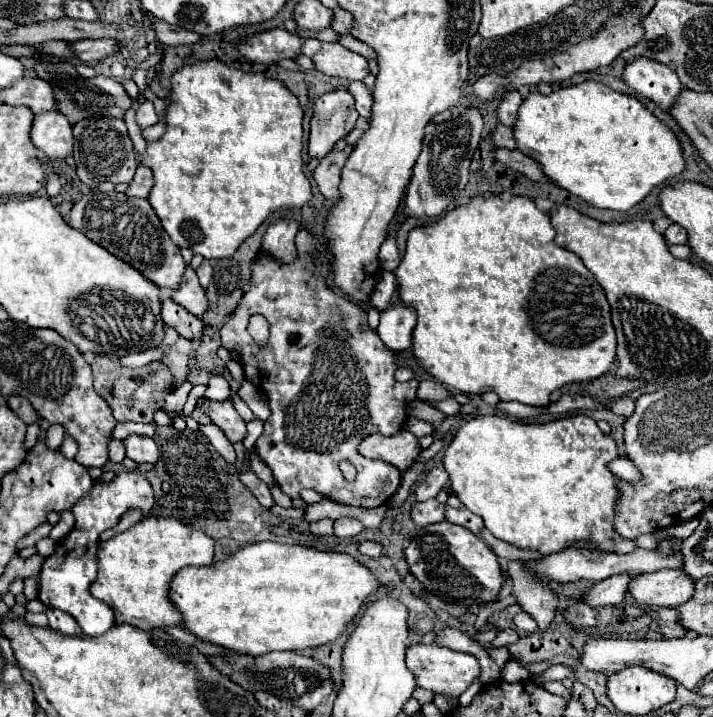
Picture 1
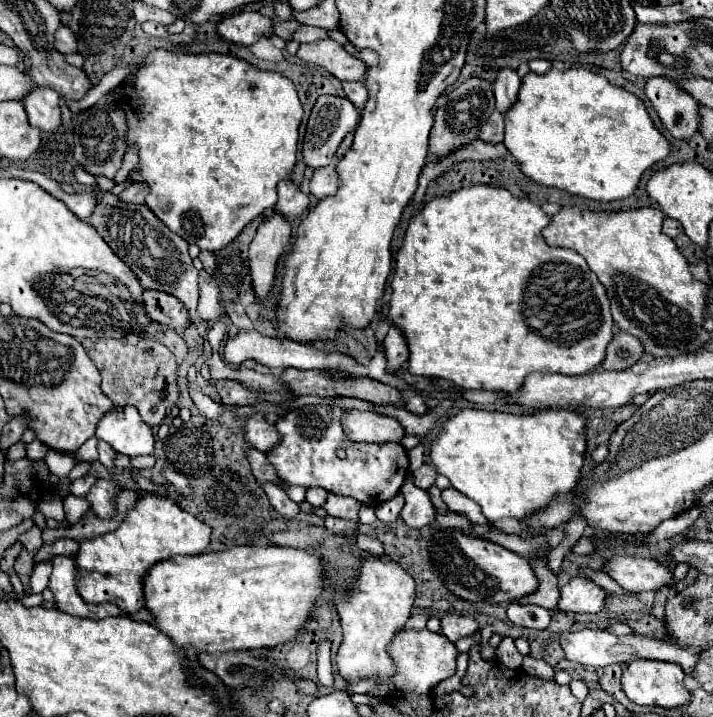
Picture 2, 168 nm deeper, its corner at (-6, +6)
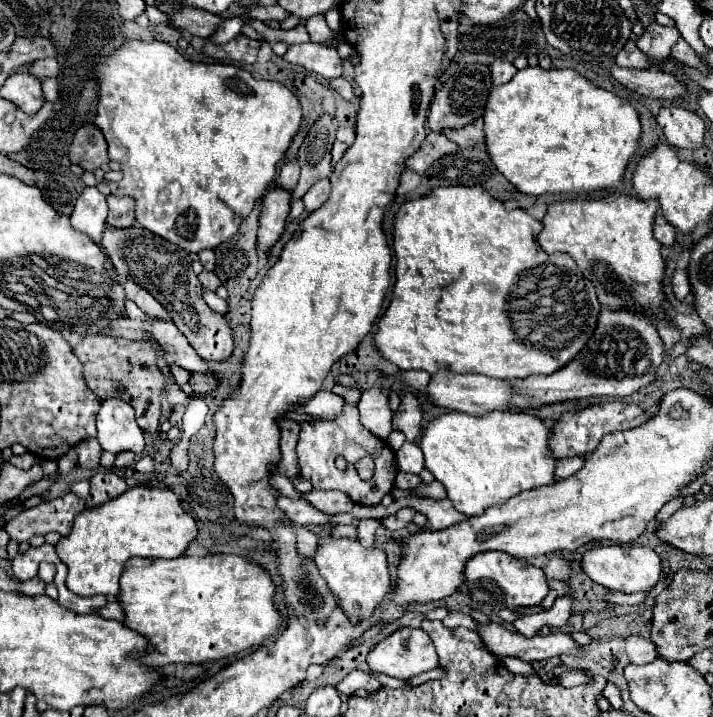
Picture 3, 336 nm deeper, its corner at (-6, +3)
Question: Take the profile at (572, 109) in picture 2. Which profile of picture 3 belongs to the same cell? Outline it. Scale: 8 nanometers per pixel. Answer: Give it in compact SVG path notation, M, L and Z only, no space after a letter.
M540 66L518 70L508 84L492 88L492 98L484 112L484 130L492 162L526 194L590 194L596 190L620 190L628 162L640 148L642 134L638 112L628 100L594 86L576 70L544 70Z

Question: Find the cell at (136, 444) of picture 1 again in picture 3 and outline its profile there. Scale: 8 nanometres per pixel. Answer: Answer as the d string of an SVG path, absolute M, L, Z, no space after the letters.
M108 398L102 402L102 408L96 416L98 426L98 442L104 450L112 454L120 452L134 452L140 456L144 452L146 440L144 432L134 420L134 410L124 400Z

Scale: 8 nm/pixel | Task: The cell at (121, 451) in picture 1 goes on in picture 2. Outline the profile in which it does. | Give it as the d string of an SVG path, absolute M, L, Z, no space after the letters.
M98 441L98 461L104 467L114 467L114 457L116 457L116 451L108 447L104 441Z

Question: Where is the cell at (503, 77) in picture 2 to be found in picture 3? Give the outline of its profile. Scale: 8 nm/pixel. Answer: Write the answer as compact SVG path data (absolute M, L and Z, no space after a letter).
M496 60L492 66L492 82L496 86L502 86L502 84L508 84L512 80L512 76L516 74L516 68L512 62L502 62L502 60Z

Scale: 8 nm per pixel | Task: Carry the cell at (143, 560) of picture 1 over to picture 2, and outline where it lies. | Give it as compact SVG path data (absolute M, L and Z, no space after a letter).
M156 493L140 495L140 501L126 513L116 531L80 541L76 553L78 593L88 603L112 601L126 613L144 609L144 573L162 559L202 553L210 543L210 533L212 529L206 523L180 509L174 499Z

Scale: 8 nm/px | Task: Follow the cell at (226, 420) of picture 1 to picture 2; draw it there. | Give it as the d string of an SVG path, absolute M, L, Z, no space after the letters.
M263 414L252 415L246 419L246 439L262 453L270 453L280 443L280 433L276 433L276 427L270 425Z

